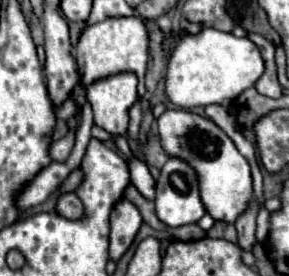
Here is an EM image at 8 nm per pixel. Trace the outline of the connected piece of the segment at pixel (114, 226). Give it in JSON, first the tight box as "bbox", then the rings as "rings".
{"bbox":[110,198,142,260],"rings":[[[122,198],[114,204],[110,212],[110,258],[112,260],[118,260],[128,250],[140,224],[142,224],[142,216],[130,200]]]}

